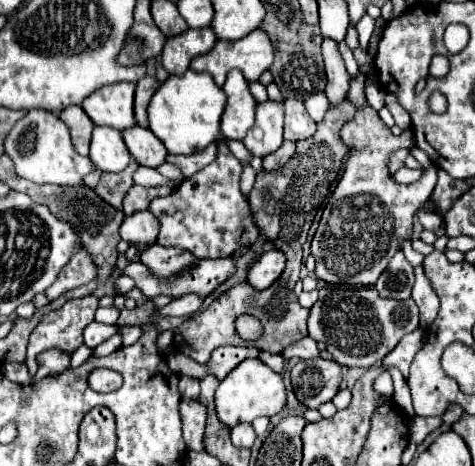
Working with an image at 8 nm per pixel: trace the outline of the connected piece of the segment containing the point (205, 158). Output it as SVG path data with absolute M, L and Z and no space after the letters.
M212 143L208 149L194 153L194 155L171 155L169 154L166 161L178 166L182 172L183 180L189 179L196 171L206 167L216 159L218 155L218 145Z

